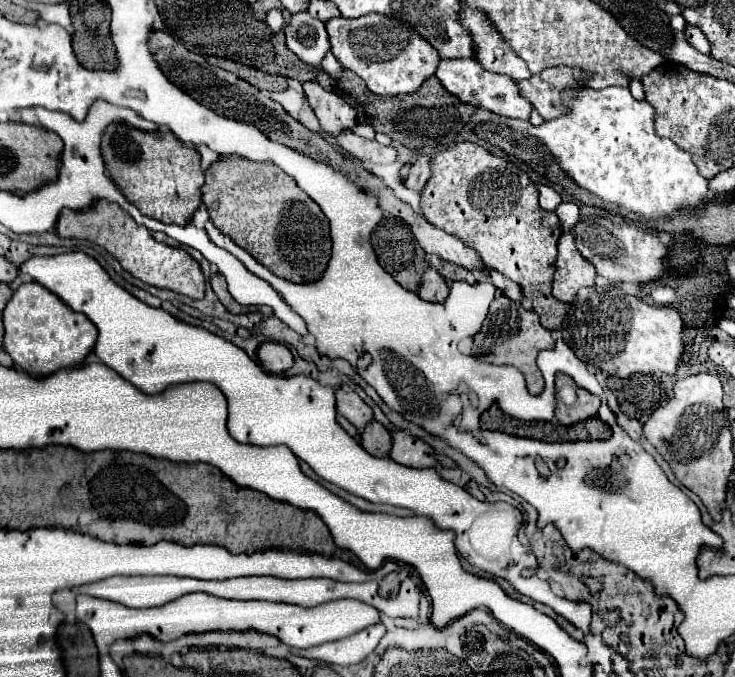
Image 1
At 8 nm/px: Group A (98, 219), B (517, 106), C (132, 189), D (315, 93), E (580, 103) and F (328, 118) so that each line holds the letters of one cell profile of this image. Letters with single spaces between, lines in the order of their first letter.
A
B
C
D F
E

